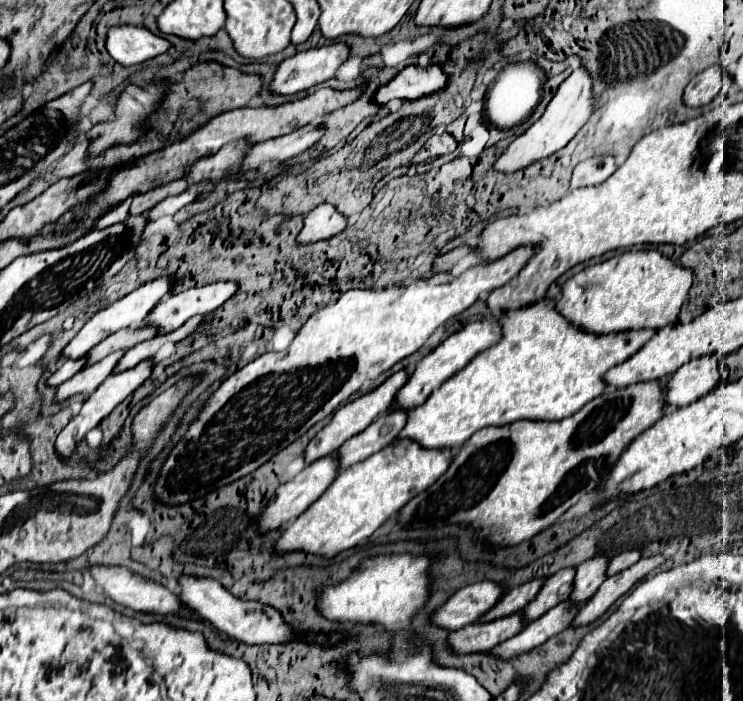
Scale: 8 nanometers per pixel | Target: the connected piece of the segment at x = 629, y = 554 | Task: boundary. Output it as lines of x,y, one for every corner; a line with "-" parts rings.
627,550
627,552
621,552
621,554
617,554
617,556
613,556
613,558
609,560
607,572
605,572
605,574
607,574
607,576
613,576
613,574
617,574
617,572
629,568
631,564
635,564
639,558
641,558
641,552
639,552
639,550

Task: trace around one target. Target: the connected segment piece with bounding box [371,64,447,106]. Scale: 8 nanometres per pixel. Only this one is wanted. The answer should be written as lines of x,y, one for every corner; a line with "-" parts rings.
433,64
427,68
407,66
389,84
377,88
371,102
385,106
389,100
395,98
415,100
425,94
431,94
433,90
441,90
441,86
445,86
445,78
447,74
443,66
433,66

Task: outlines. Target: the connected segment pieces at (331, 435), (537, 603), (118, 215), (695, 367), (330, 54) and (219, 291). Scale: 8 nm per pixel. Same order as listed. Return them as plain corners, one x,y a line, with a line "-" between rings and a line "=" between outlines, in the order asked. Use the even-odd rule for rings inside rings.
401,370
401,372
393,374
391,378
387,378
377,390
373,390
373,392
369,392
369,394
365,394
365,396
361,396
361,398
349,402
349,404
345,404
343,408
339,408
339,410
333,414
331,422
329,422
323,430
319,430
319,432
315,434
315,438
305,446
305,464
311,464
311,462
323,458
325,454
333,454
345,440
349,440
351,436
363,432
379,414
385,414
385,412
391,408
393,398
395,398
397,390
403,386
403,382
407,382
407,372
405,372
405,370
=
561,570
561,574
553,574
553,578
547,578
537,596
523,608
525,622
537,620
553,606
565,602
569,598
569,590
573,590
573,570
=
121,202
121,206
117,206
117,208
113,208
109,214
105,214
105,218
99,218
97,228
103,230
103,228
109,228
109,226
113,226
113,224
125,222
127,216
129,216
129,204
131,204
131,202
=
717,356
697,358
669,376
663,388
663,402
667,408
689,406
709,392
719,380
721,370
717,370
=
329,44
297,52
295,56
283,60
277,66
273,80
269,82
269,90
277,96
291,96
303,92
315,84
333,78
333,74
347,60
347,56
349,48
345,44
=
213,282
179,294
169,294
169,298
165,298
165,302
161,302
161,306
157,306
147,320
157,322
161,326
161,334
165,334
177,330
177,326
183,326
183,322
197,314
211,314
237,290
237,282

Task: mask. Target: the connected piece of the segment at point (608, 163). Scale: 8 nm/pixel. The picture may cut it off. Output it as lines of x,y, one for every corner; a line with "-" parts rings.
613,156
589,158
573,170
571,190
583,188
583,186
597,186
597,184
605,182
613,172
615,172
615,158

